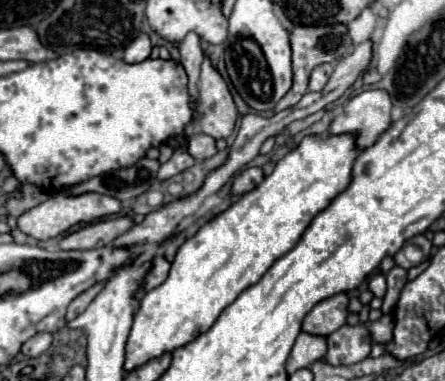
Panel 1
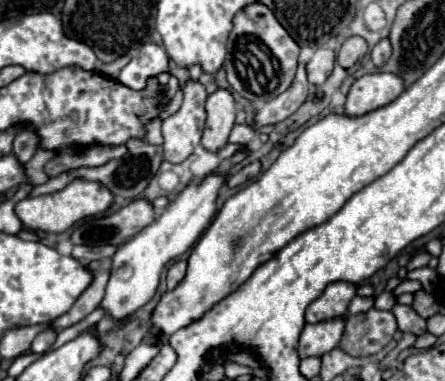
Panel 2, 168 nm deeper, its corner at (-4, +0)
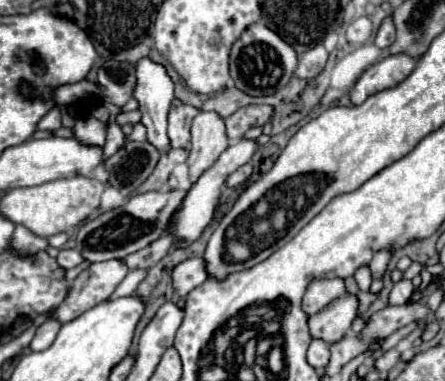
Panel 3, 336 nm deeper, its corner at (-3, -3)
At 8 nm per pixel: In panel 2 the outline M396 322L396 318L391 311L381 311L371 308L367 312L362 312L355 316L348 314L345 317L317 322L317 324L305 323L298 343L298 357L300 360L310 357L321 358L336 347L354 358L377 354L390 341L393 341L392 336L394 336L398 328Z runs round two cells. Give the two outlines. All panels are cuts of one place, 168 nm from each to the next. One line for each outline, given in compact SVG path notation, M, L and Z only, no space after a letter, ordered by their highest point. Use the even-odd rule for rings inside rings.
M371 308L367 312L345 316L345 330L337 348L354 358L381 352L390 341L398 325L391 311Z
M345 317L317 322L317 324L305 323L298 343L298 357L321 358L331 350L334 350L344 334Z

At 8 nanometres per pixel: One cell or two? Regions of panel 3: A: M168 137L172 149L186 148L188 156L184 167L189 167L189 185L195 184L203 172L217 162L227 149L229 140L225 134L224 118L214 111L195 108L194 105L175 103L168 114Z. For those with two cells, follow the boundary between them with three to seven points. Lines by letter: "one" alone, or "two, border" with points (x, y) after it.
A: two, border (201, 109), (192, 118), (189, 127), (188, 149)

